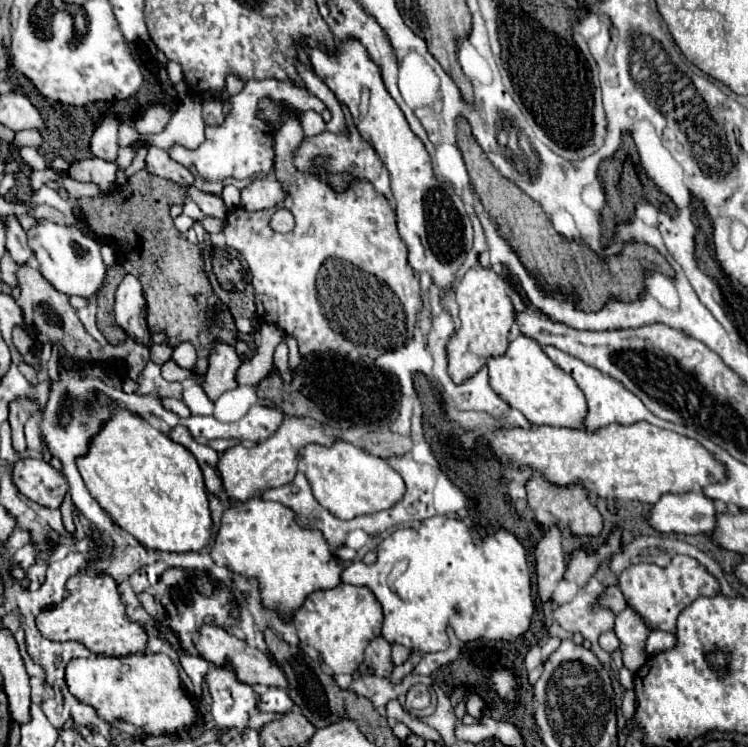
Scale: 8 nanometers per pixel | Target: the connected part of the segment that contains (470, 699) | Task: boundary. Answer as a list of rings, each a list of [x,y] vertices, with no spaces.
[[[471,692],[467,696],[467,714],[471,714],[473,718],[479,718],[479,716],[483,716],[483,710],[485,710],[485,702],[481,700],[481,696]]]

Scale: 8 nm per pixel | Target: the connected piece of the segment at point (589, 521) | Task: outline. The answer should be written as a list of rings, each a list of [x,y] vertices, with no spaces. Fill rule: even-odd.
[[[533,476],[527,482],[527,502],[529,508],[535,512],[535,520],[541,526],[551,526],[561,522],[561,526],[565,526],[571,534],[583,534],[583,536],[595,536],[603,528],[603,518],[589,500],[589,494],[587,490],[583,490],[583,486],[551,486],[547,478]]]

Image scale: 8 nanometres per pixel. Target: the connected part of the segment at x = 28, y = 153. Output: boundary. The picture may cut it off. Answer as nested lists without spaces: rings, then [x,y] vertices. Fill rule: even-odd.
[[[21,148],[21,158],[33,168],[33,170],[41,170],[47,166],[47,162],[43,160],[43,156],[39,154],[37,148]]]

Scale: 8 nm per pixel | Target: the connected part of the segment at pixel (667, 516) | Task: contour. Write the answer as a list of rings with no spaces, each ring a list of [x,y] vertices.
[[[699,492],[665,494],[653,506],[649,524],[657,532],[711,534],[717,526],[715,502]]]

